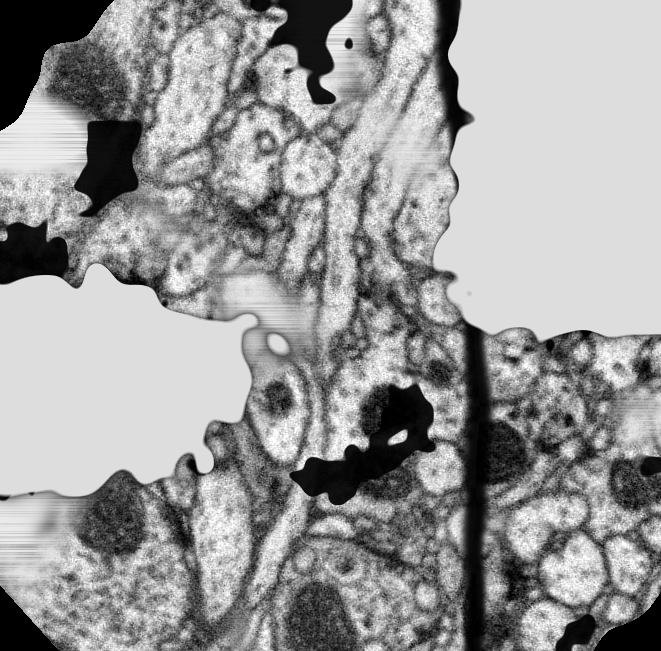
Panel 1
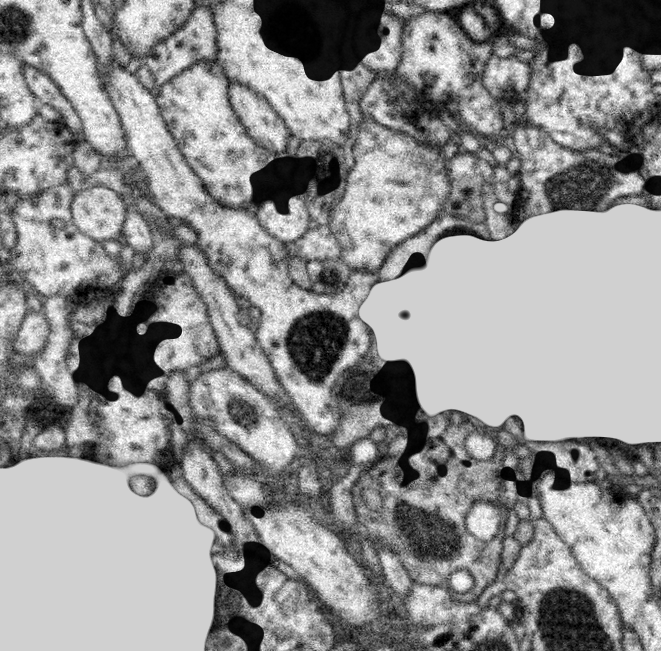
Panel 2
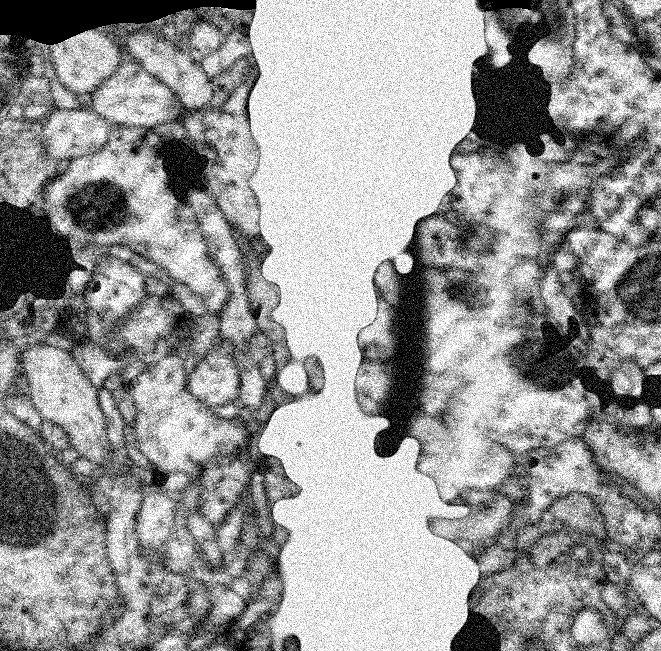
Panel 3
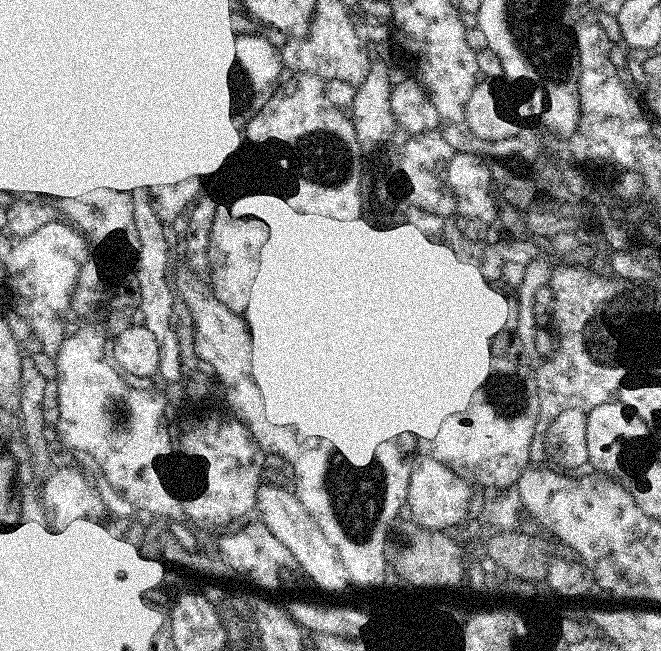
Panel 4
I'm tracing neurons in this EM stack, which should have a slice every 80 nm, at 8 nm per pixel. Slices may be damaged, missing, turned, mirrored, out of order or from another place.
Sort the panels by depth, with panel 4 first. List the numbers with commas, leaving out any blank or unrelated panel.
4, 3, 2, 1

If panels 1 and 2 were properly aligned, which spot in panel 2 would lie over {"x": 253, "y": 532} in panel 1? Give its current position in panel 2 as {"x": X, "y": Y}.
{"x": 317, "y": 514}

